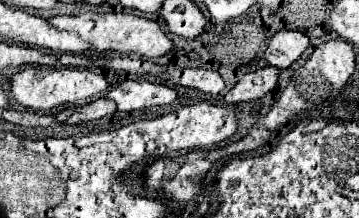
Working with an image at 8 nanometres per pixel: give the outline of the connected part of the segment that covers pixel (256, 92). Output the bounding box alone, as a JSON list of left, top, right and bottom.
[224,67,280,103]

